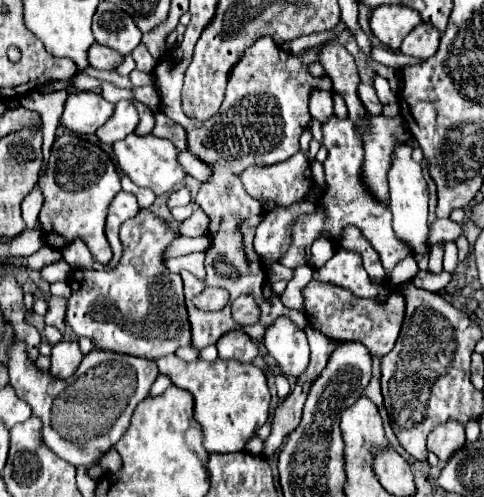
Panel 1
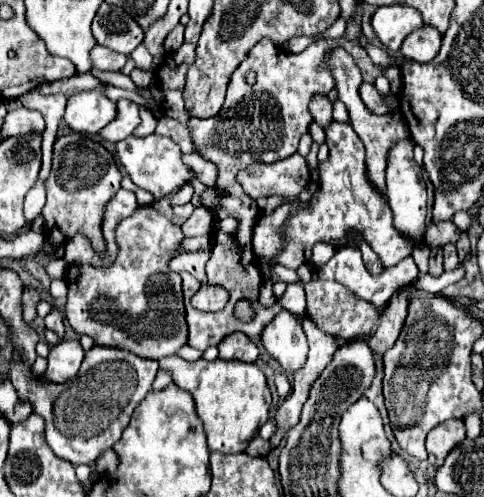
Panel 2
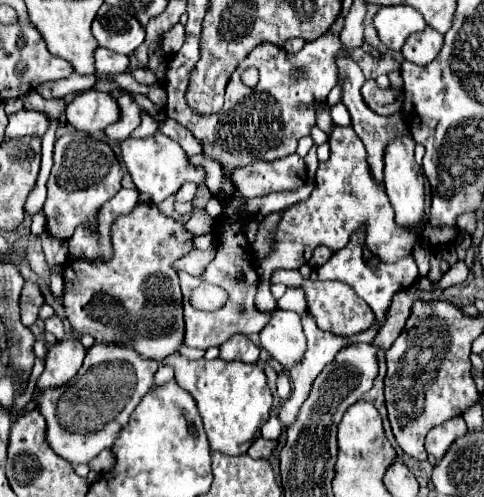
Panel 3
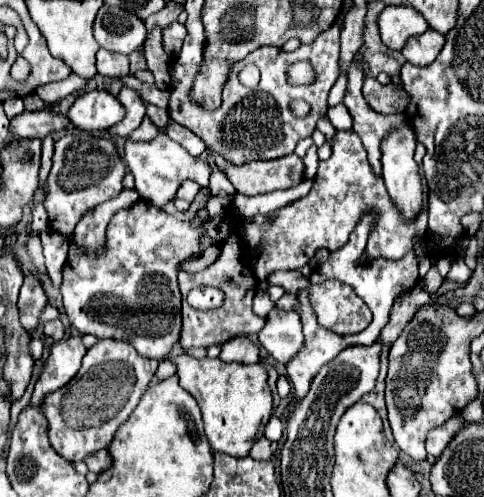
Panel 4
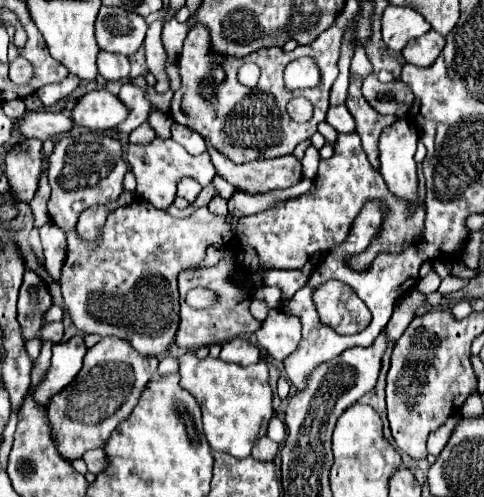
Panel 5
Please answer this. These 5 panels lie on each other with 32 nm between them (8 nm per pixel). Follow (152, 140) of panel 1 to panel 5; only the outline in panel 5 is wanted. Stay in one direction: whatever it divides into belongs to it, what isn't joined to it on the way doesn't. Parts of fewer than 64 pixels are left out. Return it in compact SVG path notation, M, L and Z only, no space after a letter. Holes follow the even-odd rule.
M156 138L154 142L144 144L144 146L128 144L126 162L136 176L136 184L138 184L136 194L160 210L166 210L166 206L172 204L172 200L176 196L178 180L182 180L184 176L190 176L197 180L202 187L205 187L212 181L212 176L216 172L210 162L210 156L206 152L200 156L190 156L178 142L174 142L170 138L166 138L166 140Z

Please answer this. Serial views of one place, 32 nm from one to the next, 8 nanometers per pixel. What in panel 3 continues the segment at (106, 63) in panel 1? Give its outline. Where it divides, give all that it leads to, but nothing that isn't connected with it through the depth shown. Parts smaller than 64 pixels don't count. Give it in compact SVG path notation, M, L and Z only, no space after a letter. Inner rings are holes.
M96 48L94 60L96 60L96 70L102 74L120 74L126 70L126 66L130 62L128 56L116 54L108 48Z

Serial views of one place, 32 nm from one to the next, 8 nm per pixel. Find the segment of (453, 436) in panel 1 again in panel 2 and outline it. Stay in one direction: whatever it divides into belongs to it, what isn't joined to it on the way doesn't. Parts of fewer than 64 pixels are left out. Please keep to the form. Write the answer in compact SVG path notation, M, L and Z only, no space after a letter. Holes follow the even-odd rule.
M448 420L430 430L426 438L426 450L438 458L438 464L442 464L444 456L448 456L448 452L452 452L452 448L456 448L456 444L460 444L460 440L464 438L466 438L464 422Z

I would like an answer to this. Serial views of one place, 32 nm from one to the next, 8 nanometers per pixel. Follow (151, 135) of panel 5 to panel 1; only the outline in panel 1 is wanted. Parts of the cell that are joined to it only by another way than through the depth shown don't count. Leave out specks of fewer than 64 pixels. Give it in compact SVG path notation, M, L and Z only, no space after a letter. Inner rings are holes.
M132 100L132 104L136 104L136 110L138 110L138 116L140 116L140 122L136 126L136 134L138 136L144 136L144 134L150 134L152 128L154 128L154 116L152 116L152 110L148 106L144 106L142 102L138 100Z

